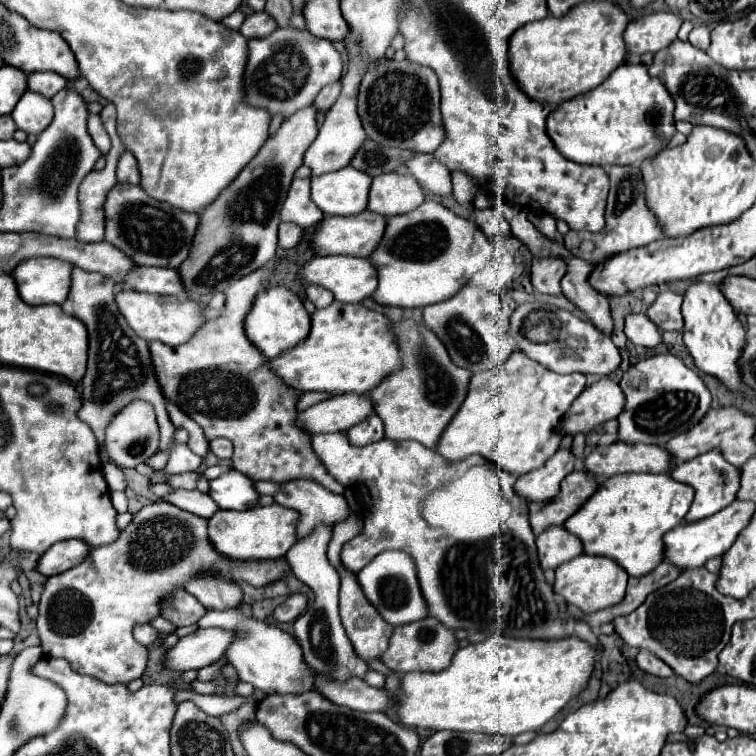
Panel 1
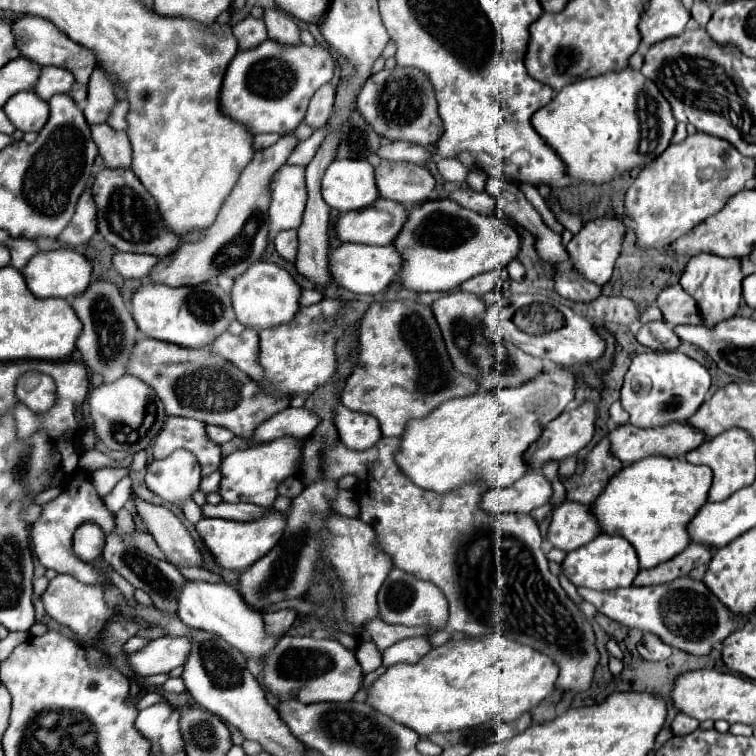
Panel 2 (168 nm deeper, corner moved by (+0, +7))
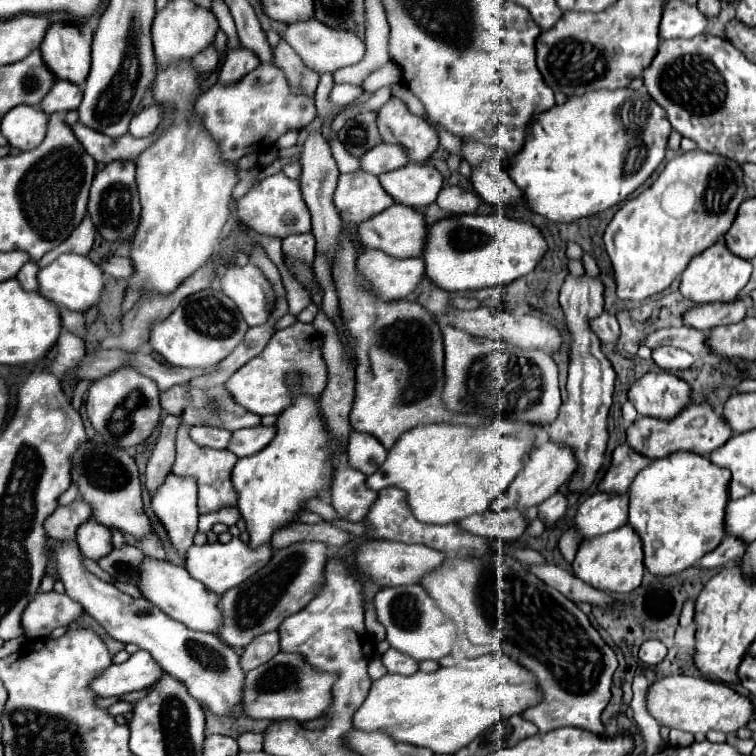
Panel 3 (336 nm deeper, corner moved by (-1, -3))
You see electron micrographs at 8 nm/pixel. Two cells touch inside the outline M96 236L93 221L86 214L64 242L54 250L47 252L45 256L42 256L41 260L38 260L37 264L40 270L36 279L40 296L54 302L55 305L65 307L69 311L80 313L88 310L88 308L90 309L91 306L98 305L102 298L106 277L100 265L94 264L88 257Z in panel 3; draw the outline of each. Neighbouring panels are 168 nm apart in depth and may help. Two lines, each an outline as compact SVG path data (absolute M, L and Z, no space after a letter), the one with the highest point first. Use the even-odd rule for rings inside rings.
M88 214L77 225L70 236L64 240L57 248L47 252L38 260L38 268L43 268L51 264L58 256L74 253L80 256L88 256L89 251L92 250L95 238L97 236L96 228L94 228L93 221L90 220Z
M74 253L58 256L51 264L41 268L36 276L40 296L69 311L80 313L98 305L104 291L105 278L100 265L94 264L88 256Z

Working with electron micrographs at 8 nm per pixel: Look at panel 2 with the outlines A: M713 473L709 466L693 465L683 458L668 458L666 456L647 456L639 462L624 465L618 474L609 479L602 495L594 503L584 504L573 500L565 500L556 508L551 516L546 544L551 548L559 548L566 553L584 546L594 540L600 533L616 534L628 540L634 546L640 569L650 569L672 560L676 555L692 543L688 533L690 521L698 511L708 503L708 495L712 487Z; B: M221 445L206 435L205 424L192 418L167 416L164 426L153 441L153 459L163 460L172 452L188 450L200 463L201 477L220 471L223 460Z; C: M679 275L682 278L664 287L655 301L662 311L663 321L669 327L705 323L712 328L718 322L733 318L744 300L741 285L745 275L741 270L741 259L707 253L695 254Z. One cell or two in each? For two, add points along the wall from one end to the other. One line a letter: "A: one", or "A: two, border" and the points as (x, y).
A: two, border (593, 503), (592, 512), (602, 532)
B: one
C: two, border (678, 281), (679, 285), (695, 301), (696, 308), (704, 322)

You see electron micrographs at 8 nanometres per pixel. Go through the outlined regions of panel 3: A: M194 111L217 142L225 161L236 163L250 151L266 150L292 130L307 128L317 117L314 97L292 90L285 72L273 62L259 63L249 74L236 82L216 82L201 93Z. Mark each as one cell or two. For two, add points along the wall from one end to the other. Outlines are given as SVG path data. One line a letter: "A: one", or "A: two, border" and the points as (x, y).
A: one

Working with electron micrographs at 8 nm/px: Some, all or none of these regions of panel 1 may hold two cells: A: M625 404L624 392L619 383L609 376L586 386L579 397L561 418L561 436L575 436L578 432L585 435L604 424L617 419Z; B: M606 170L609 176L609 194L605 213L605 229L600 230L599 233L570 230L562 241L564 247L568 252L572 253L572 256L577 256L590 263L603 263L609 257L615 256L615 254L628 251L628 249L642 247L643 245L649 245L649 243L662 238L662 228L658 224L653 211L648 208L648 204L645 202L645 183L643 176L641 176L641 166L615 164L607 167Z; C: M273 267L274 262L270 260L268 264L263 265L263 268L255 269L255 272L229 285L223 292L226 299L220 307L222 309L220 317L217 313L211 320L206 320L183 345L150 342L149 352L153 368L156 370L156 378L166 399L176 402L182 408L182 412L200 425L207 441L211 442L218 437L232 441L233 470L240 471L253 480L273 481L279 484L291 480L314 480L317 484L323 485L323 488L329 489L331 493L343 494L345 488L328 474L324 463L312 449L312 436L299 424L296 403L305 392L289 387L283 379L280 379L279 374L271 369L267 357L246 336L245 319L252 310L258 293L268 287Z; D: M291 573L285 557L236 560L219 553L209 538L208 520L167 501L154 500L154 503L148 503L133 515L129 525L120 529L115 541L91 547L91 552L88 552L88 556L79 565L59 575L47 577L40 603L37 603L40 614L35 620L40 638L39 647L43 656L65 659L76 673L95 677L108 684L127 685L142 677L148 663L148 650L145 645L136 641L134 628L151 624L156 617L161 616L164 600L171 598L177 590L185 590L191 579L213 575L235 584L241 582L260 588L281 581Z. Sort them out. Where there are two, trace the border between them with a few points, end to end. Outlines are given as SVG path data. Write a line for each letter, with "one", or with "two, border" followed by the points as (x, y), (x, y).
A: one
B: one
C: one
D: one

